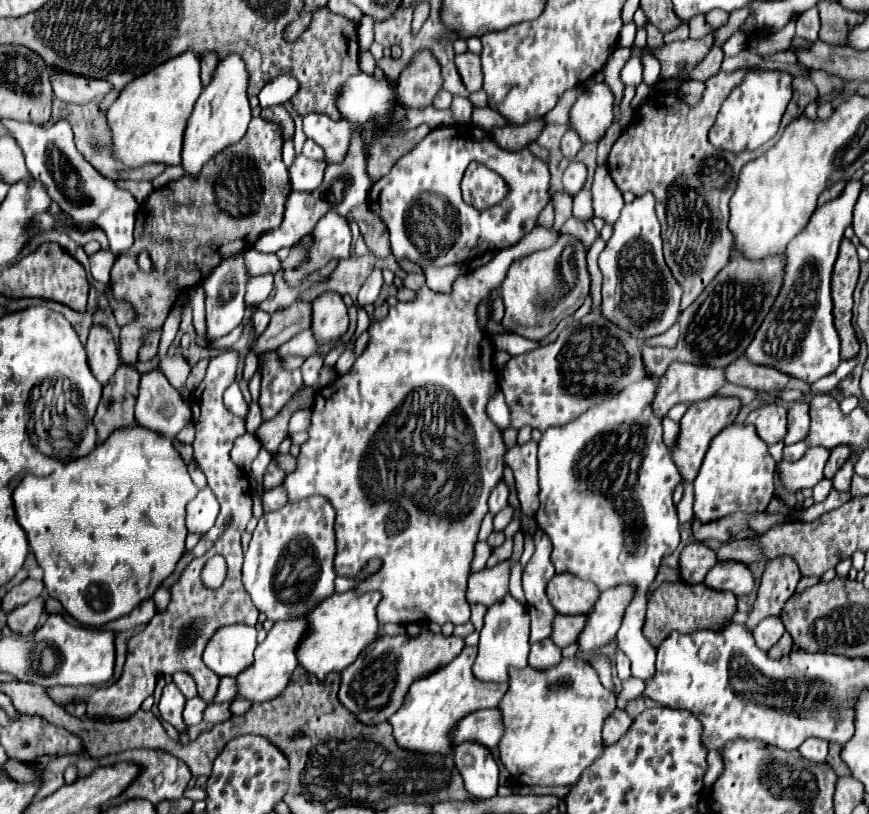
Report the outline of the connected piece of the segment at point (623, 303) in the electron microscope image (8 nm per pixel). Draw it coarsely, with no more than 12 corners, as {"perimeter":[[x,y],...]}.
{"perimeter":[[655,197],[599,253],[601,313],[639,341],[679,319]]}

